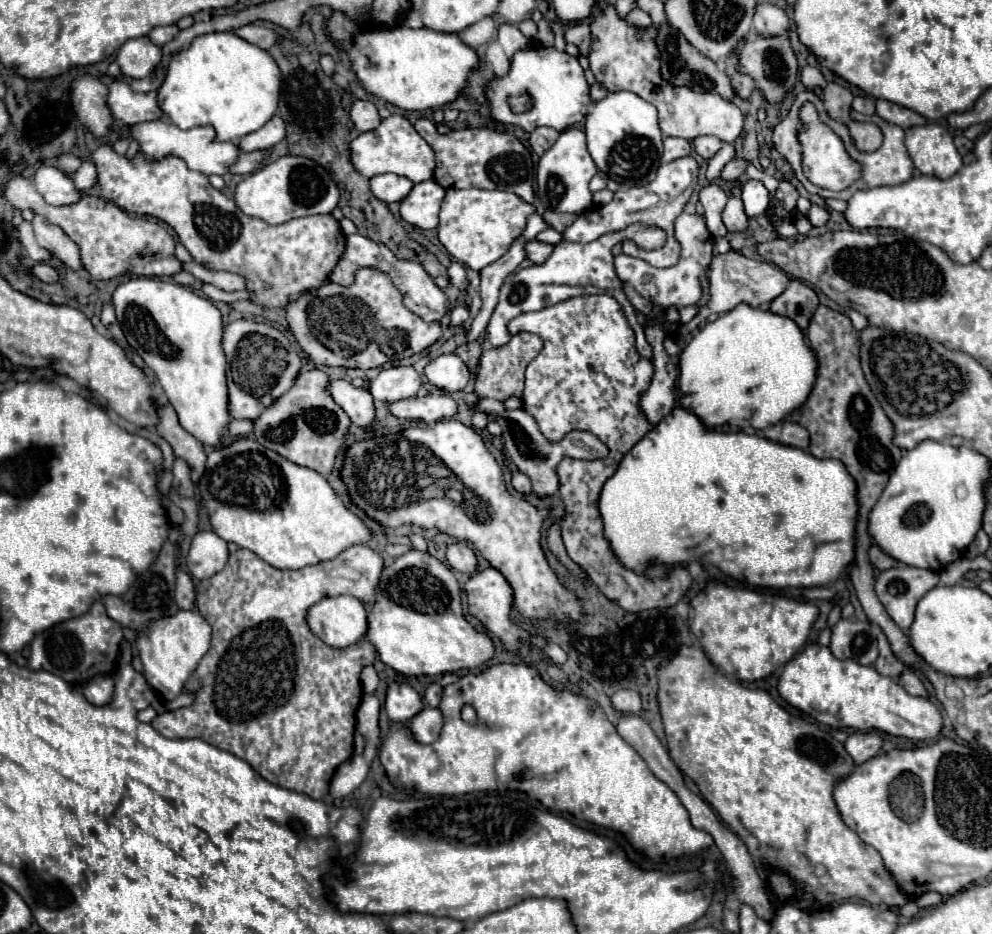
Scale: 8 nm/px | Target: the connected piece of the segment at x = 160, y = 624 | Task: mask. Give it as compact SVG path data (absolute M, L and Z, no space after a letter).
M178 610L170 618L152 622L148 626L148 632L138 634L138 642L136 642L140 650L140 660L144 664L146 682L164 700L174 700L184 690L190 674L196 670L202 656L210 650L210 638L212 638L212 628L196 610L192 612Z

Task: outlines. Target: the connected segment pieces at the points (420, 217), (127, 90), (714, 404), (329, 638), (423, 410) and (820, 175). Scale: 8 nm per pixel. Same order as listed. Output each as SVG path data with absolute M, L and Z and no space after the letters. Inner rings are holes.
M434 178L416 184L408 198L400 202L402 218L412 226L418 226L420 230L434 230L438 226L438 214L444 194L446 190L438 186Z
M114 80L108 94L108 106L114 118L126 122L128 126L150 122L150 120L164 120L156 96L158 92L138 94L124 80Z
M738 304L696 332L680 356L680 404L702 418L708 428L728 422L730 426L764 430L782 422L810 396L818 362L806 346L804 330L798 330L790 318Z
M352 596L324 598L308 612L310 630L332 648L346 648L360 642L368 630L368 612Z
M428 394L424 398L408 398L394 402L388 408L398 418L424 420L426 424L432 424L452 418L458 410L458 404L448 394Z
M804 102L804 106L798 112L798 118L802 122L802 128L798 130L798 142L802 146L802 170L804 170L804 176L812 184L828 188L828 190L848 188L860 176L860 166L848 156L848 152L844 150L842 140L820 120L818 110L814 108L812 102Z

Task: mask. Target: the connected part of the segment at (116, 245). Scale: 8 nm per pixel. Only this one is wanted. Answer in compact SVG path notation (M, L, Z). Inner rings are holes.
M16 176L4 186L6 200L18 208L30 208L34 214L44 216L50 224L60 226L80 248L82 266L90 272L94 280L110 280L122 274L132 276L174 276L182 272L182 262L174 256L176 242L168 234L166 228L162 228L156 222L148 222L144 218L132 218L124 210L120 210L116 204L96 198L96 196L84 196L78 204L70 206L52 206L46 204L42 194L38 194L30 180Z

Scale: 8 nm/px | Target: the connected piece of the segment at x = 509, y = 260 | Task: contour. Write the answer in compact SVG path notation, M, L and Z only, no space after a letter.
M518 238L502 258L498 258L496 262L492 262L486 268L480 270L482 308L480 308L478 316L472 320L472 326L466 330L466 340L468 342L474 342L480 334L484 334L486 324L488 324L488 320L494 312L494 306L498 302L498 292L500 292L500 286L502 286L504 278L508 274L512 274L520 266L520 262L526 258L526 242L528 240Z

